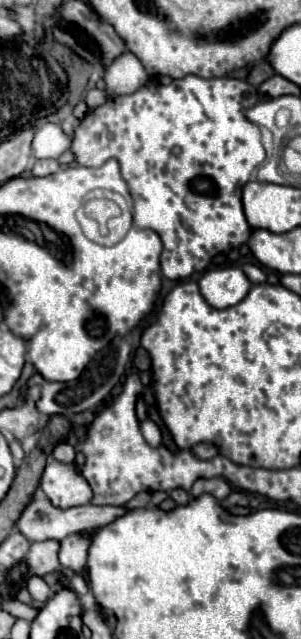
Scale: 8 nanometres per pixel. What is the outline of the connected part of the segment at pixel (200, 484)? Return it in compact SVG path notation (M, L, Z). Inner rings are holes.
M199 478L193 488L191 488L191 496L199 496L203 492L209 492L213 494L217 500L223 500L229 492L231 492L231 486L227 484L227 480L223 478Z

